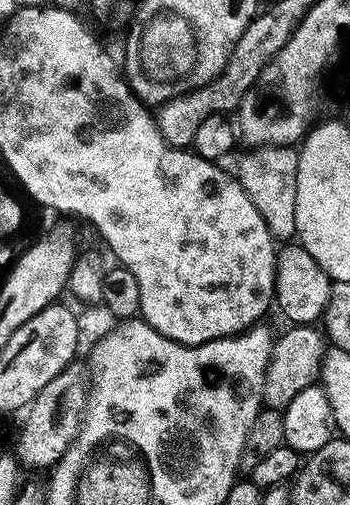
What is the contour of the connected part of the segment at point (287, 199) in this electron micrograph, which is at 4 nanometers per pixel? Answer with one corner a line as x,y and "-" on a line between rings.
267,146
254,148
238,162
236,177
238,183
248,192
252,204
256,204
256,212
264,216
264,224
268,224
270,234
275,240
290,240
297,235
296,196
298,195
298,156
299,151
285,146

